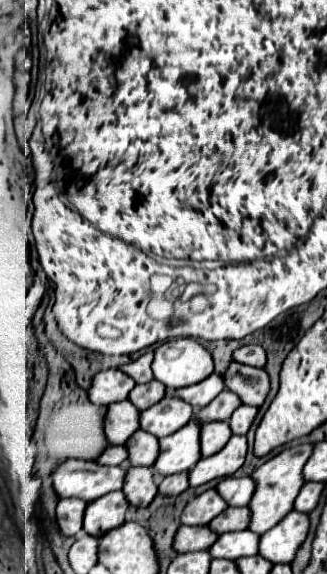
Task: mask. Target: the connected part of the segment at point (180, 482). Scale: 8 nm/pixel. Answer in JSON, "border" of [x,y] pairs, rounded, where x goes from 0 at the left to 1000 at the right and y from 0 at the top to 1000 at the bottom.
{"border":[[[566,819],[566,826],[523,826],[498,833],[498,840],[486,843],[486,861],[554,861],[560,854],[572,854],[578,850],[572,822],[578,819]]]}

